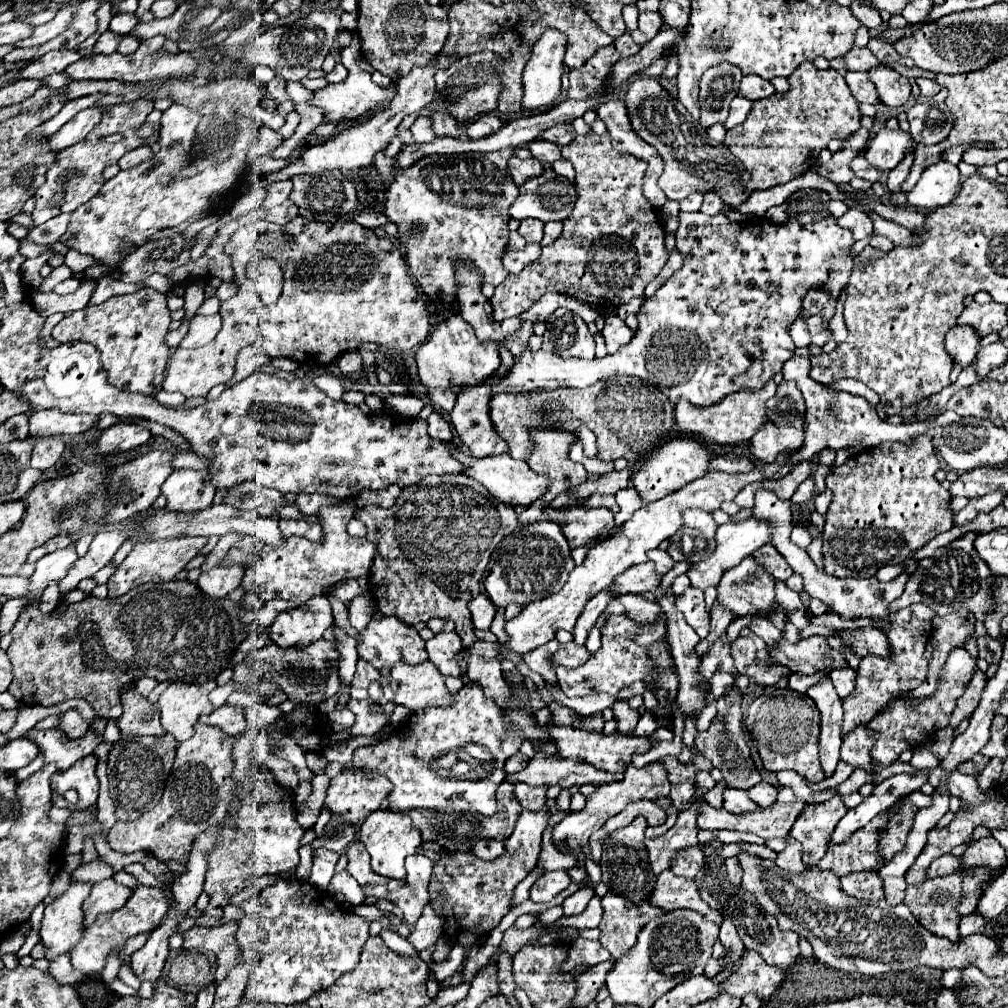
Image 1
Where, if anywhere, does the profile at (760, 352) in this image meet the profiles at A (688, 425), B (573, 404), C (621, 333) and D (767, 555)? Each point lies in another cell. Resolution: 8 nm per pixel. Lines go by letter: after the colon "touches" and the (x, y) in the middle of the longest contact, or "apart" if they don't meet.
A: touches (723, 398)
B: touches (548, 388)
C: touches (623, 346)
D: apart

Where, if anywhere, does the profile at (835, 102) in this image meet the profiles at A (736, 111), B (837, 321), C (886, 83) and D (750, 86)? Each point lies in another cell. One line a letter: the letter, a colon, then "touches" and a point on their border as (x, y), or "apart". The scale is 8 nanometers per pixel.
A: touches (744, 119)
B: apart
C: apart
D: touches (764, 97)

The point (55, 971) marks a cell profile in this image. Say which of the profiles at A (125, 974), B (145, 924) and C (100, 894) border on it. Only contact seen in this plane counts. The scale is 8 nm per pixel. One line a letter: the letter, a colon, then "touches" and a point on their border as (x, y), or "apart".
A: apart
B: touches (74, 967)
C: apart

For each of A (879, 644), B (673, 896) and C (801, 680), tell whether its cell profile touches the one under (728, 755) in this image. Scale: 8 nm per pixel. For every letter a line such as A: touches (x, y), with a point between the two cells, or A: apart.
A: apart
B: apart
C: apart

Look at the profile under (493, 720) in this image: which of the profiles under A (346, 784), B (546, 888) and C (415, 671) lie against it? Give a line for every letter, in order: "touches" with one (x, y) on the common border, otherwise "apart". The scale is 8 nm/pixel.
A: touches (376, 775)
B: apart
C: touches (435, 706)

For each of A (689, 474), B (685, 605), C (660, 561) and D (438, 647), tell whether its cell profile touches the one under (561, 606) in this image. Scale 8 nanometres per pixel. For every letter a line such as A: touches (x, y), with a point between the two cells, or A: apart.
A: touches (679, 488)
B: apart
C: touches (648, 551)
D: touches (460, 659)

